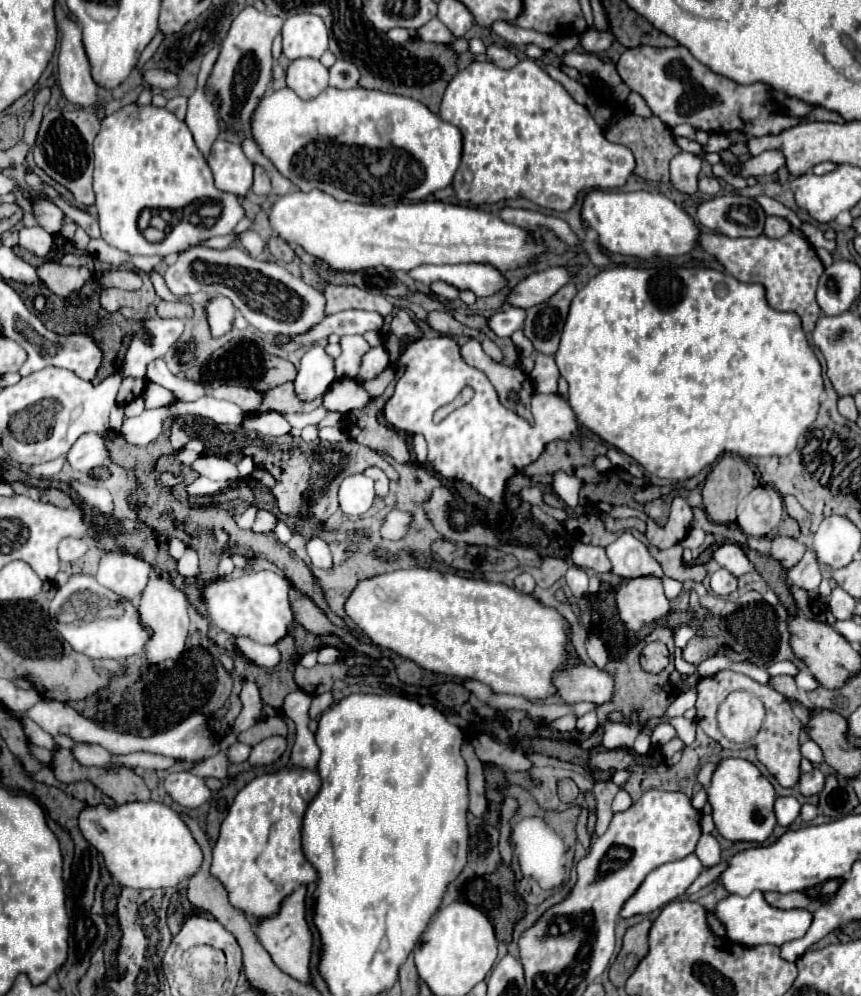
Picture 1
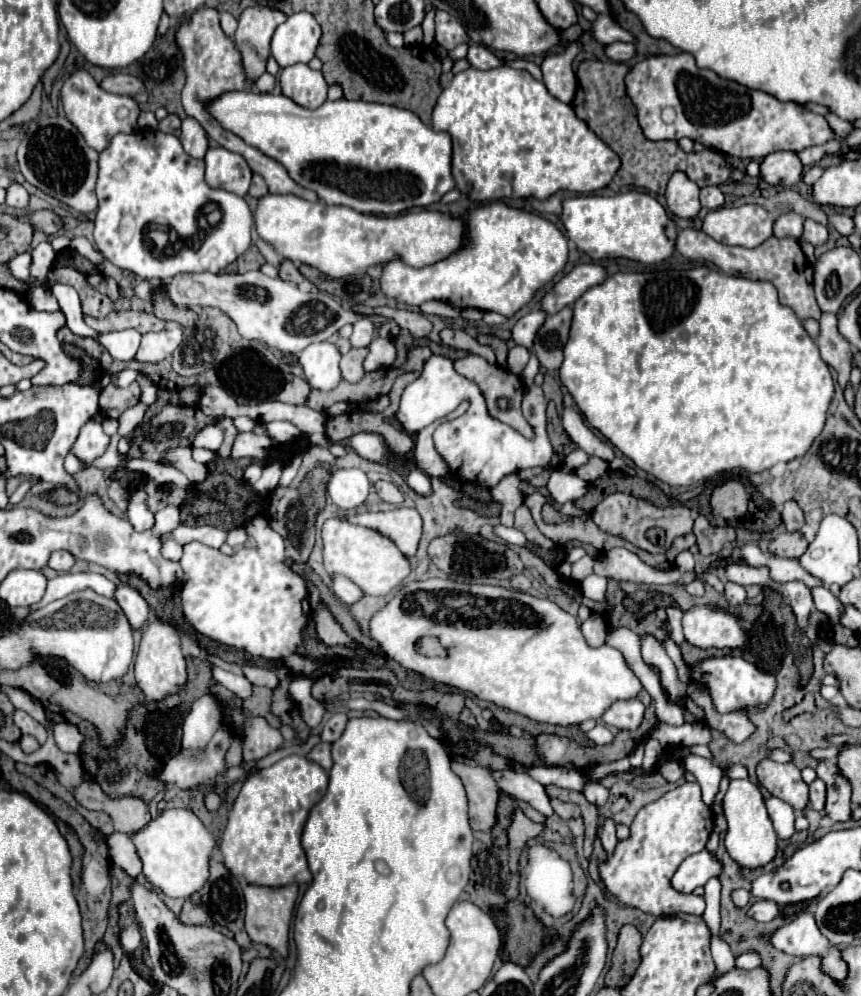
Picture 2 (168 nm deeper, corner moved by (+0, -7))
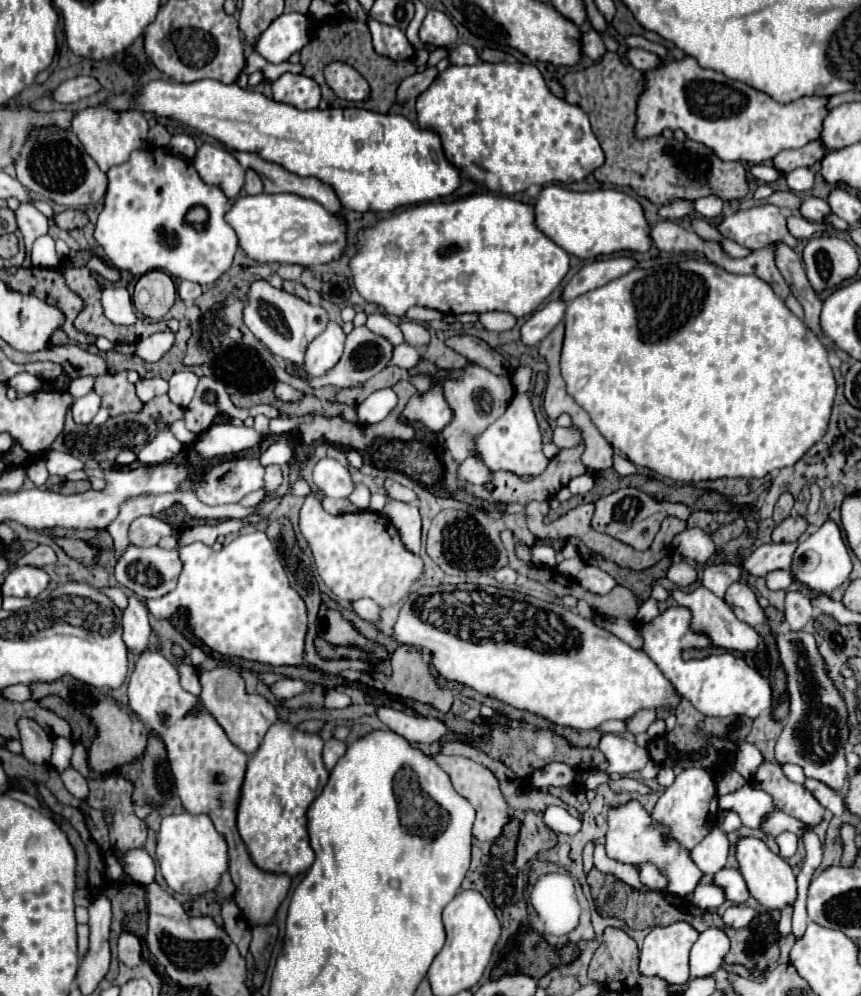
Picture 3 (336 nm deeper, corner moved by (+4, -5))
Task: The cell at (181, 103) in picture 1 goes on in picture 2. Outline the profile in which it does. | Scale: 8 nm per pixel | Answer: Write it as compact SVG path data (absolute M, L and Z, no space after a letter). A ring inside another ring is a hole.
M168 114L160 124L158 124L158 130L160 132L170 132L172 136L180 136L180 118L174 116L174 114Z

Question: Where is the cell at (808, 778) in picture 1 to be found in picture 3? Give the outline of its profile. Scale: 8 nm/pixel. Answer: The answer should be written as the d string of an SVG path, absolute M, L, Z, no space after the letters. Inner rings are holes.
M808 778L804 782L804 786L812 792L812 796L824 806L824 810L828 810L832 816L840 816L844 812L844 802L842 802L842 794L830 790L826 784Z

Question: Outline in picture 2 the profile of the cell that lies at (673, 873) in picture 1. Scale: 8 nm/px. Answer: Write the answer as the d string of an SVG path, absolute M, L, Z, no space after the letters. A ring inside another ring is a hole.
M702 850L702 852L690 854L680 864L680 868L672 878L672 886L678 892L690 894L694 888L704 886L710 878L718 878L720 874L722 874L722 862L716 858L716 854Z

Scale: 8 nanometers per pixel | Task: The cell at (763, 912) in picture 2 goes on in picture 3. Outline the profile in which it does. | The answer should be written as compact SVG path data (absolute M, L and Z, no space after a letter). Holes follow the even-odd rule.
M734 904L734 906L730 906L724 912L722 920L728 926L732 926L732 928L744 928L744 926L750 926L750 922L752 922L754 916L756 916L756 910L754 908L744 906L744 904Z

